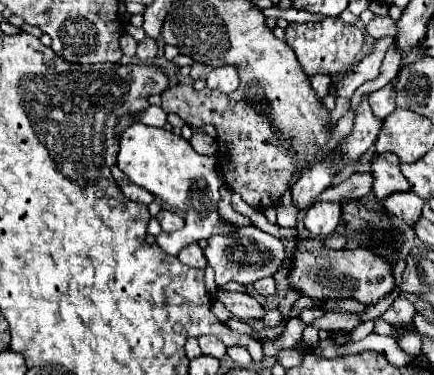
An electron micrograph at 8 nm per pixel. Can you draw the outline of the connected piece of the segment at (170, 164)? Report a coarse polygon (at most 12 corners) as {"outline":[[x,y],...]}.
{"outline":[[147,124],[121,136],[117,166],[185,228],[156,244],[177,256],[225,230],[217,158]]}

